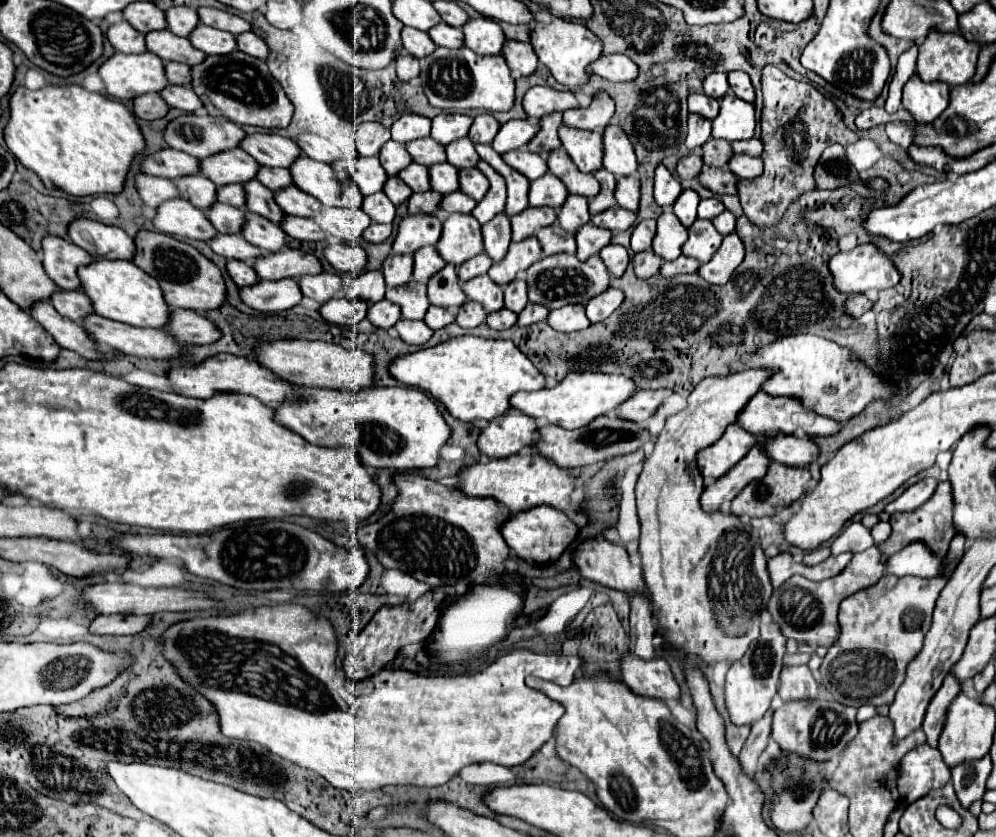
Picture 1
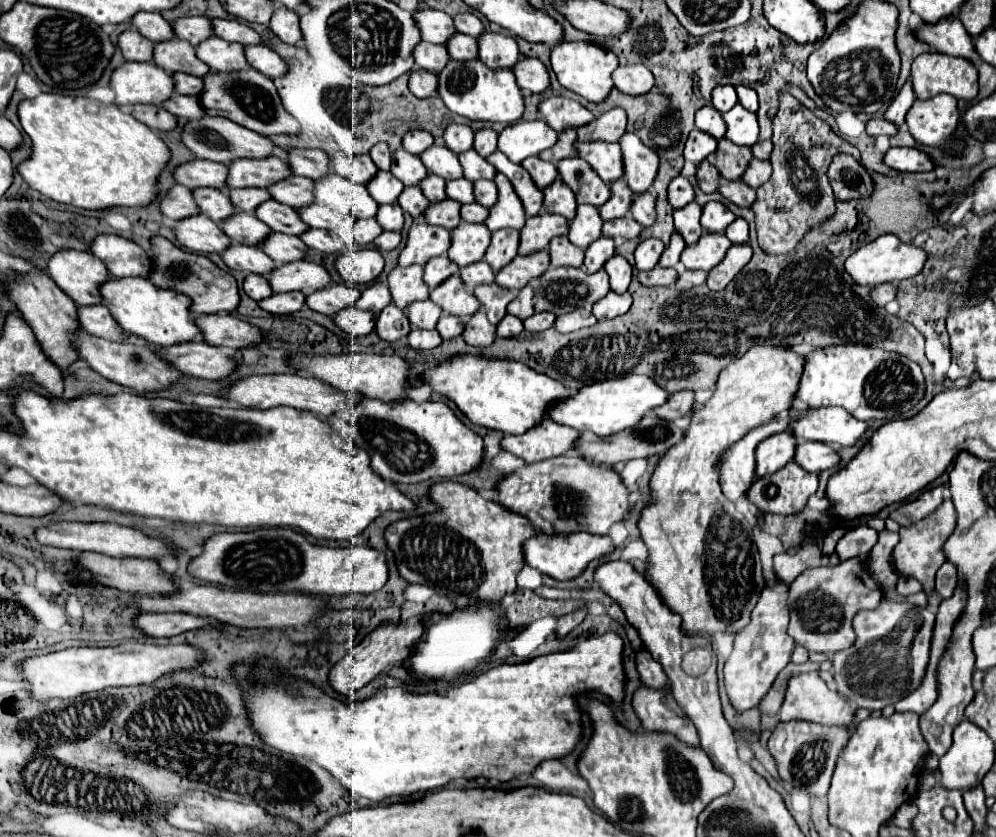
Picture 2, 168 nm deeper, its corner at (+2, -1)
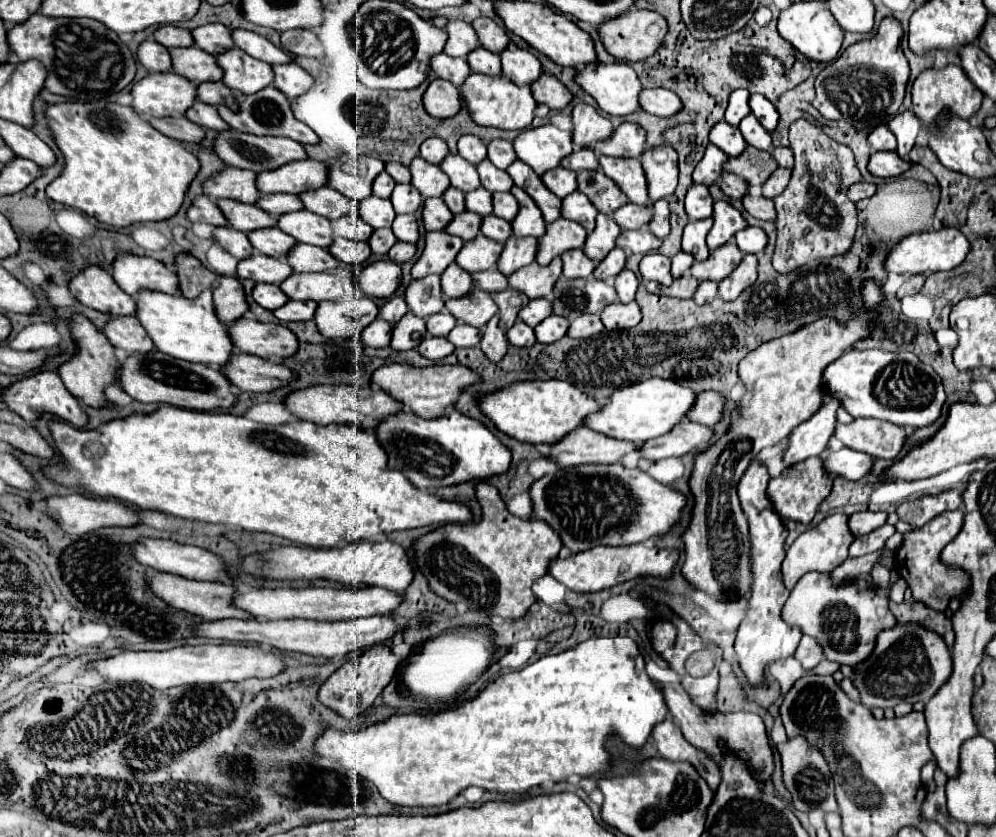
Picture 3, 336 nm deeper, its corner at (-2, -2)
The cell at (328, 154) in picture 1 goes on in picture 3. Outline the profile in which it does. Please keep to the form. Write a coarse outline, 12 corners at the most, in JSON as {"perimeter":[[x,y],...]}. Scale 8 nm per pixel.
{"perimeter":[[388,172],[372,184],[372,195],[390,198],[396,182]]}

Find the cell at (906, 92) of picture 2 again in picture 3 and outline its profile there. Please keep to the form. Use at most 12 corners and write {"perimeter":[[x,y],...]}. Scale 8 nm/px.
{"perimeter":[[908,112],[896,114],[888,128],[898,138],[900,158],[914,148],[922,128]]}

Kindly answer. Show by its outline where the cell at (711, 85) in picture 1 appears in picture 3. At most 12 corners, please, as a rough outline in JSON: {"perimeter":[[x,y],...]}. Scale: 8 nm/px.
{"perimeter":[[734,90],[726,108],[726,122],[738,126],[752,112],[748,90]]}

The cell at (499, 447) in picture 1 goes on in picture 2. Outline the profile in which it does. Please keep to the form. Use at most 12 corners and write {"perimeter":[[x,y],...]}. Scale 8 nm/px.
{"perimeter":[[544,415],[500,445],[526,463],[572,451],[576,429]]}

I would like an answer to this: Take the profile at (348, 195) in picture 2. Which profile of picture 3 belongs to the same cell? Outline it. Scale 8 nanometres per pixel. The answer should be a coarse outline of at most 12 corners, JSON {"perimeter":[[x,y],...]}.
{"perimeter":[[366,198],[360,216],[372,228],[390,228],[396,212],[390,200]]}

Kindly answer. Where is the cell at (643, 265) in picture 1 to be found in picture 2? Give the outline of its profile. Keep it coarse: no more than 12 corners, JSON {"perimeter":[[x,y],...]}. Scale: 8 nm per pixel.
{"perimeter":[[654,267],[638,271],[642,285],[672,285],[676,281],[676,269]]}

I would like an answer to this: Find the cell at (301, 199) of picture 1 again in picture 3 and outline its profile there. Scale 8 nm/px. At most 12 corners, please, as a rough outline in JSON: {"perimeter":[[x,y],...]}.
{"perimeter":[[344,216],[332,224],[336,236],[368,240],[374,228],[360,216]]}

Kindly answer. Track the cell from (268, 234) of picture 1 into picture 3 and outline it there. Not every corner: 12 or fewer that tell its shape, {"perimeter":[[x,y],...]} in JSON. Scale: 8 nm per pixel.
{"perimeter":[[298,244],[288,254],[294,272],[330,272],[338,260],[326,248]]}

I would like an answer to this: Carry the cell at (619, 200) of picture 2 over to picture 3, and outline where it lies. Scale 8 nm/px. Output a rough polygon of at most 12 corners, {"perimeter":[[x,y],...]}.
{"perimeter":[[632,202],[616,210],[614,222],[622,230],[638,230],[652,220],[652,208]]}

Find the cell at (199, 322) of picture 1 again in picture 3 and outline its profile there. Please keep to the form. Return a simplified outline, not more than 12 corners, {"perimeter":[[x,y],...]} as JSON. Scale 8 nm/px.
{"perimeter":[[240,318],[230,326],[236,350],[290,358],[298,338],[282,324]]}

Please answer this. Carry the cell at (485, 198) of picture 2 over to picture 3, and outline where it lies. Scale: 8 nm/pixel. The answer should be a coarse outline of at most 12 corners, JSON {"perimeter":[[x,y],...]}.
{"perimeter":[[494,194],[494,214],[508,222],[518,214],[512,194]]}

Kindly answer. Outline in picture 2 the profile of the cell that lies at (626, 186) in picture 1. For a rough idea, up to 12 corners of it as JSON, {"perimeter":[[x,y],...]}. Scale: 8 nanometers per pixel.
{"perimeter":[[652,189],[634,195],[630,213],[640,225],[654,223]]}

